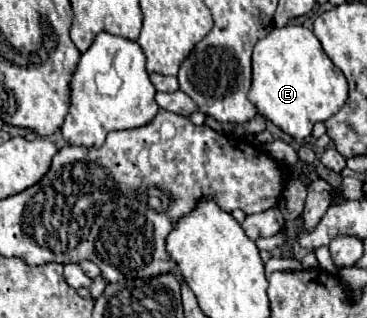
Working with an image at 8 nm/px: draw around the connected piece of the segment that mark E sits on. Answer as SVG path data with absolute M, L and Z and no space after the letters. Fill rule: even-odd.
M286 25L282 29L272 29L264 39L254 45L252 53L252 87L248 91L248 99L256 105L258 113L280 127L284 133L302 141L312 133L314 123L326 121L334 113L342 109L348 97L348 83L342 71L332 63L332 59L324 53L316 35L302 25Z

